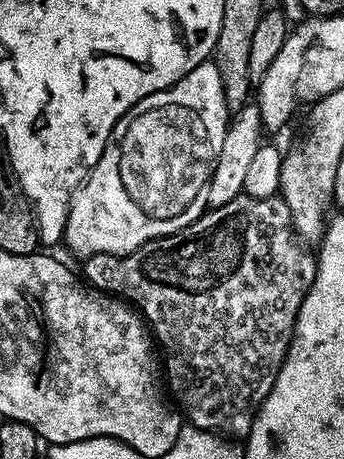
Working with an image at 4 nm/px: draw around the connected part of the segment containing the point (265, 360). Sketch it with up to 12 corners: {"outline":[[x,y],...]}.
{"outline":[[241,193],[88,255],[167,361],[182,417],[246,439],[313,254]]}

